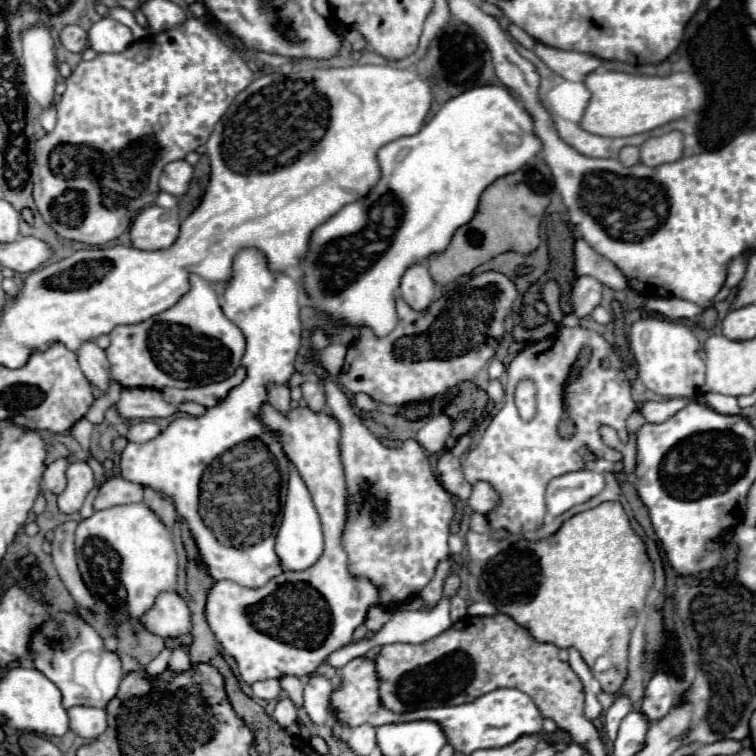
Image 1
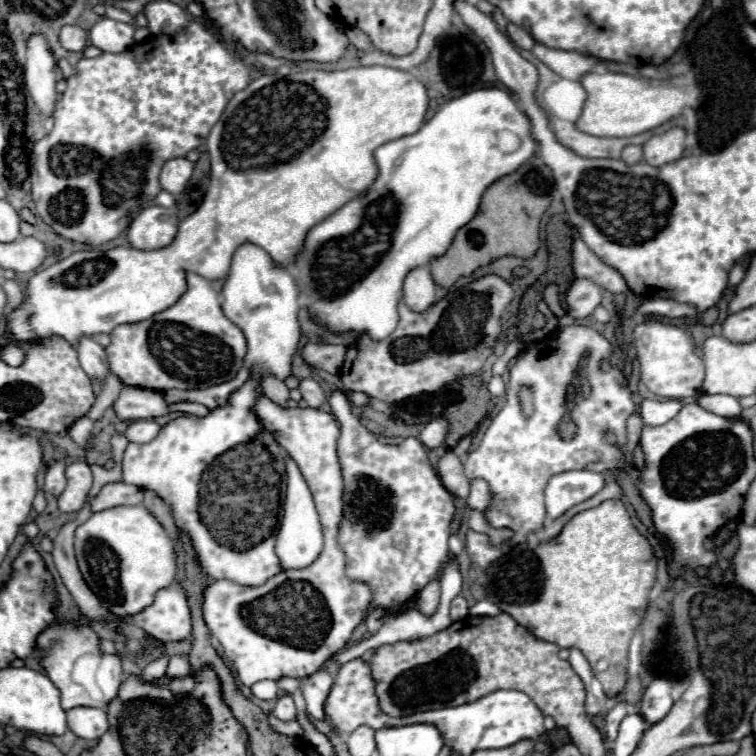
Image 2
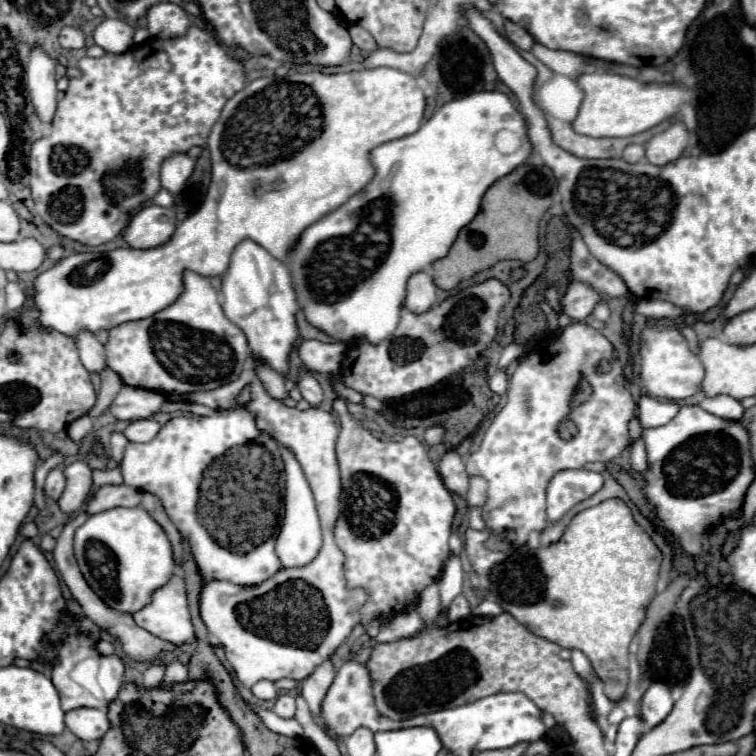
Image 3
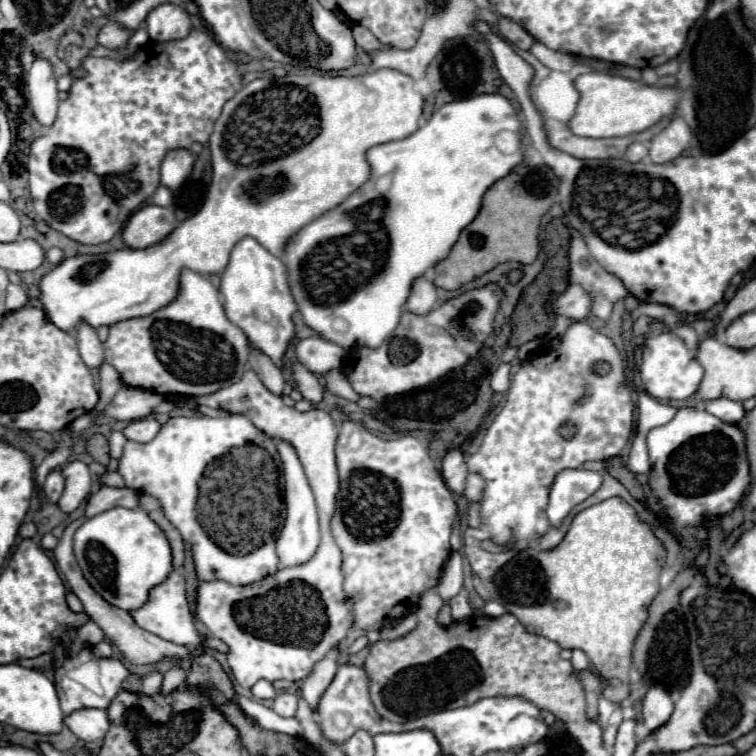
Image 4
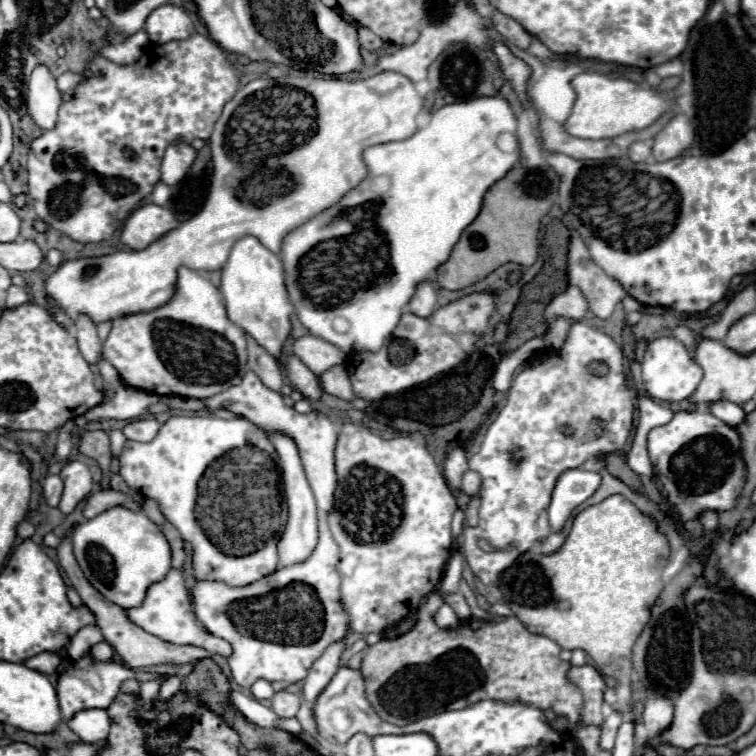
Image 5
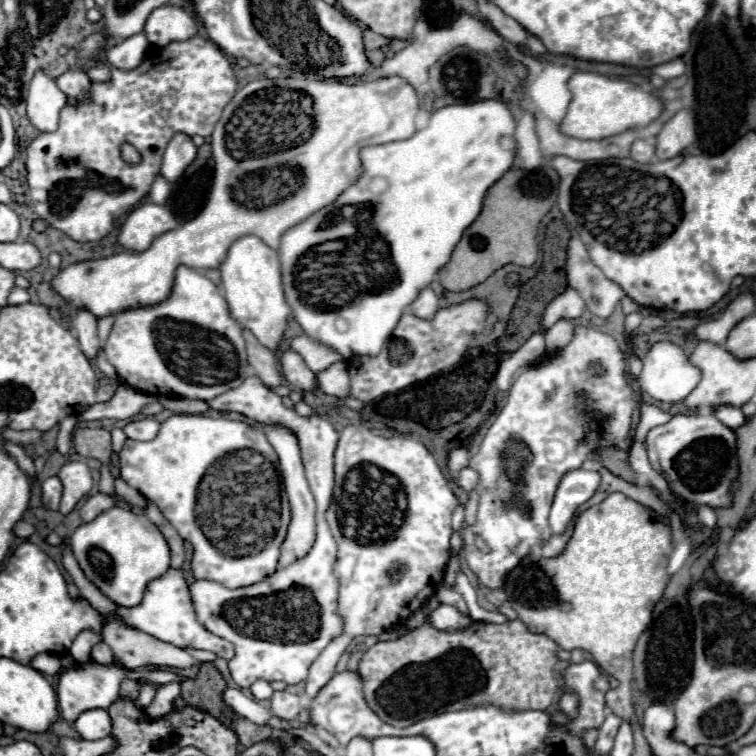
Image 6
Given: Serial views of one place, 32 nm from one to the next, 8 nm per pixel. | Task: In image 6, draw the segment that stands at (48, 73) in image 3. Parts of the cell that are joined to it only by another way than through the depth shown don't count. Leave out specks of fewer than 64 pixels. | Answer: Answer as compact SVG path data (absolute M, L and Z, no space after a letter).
M38 72L30 84L26 104L30 124L40 132L54 132L58 128L60 110L68 104L68 96L56 86L54 78Z

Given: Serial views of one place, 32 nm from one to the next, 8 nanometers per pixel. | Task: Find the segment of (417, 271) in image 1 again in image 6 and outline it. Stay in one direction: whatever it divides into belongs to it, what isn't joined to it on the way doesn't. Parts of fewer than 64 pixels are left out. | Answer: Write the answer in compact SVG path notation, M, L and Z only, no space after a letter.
M424 288L420 292L420 296L410 304L408 312L412 312L414 316L422 318L422 320L432 320L432 316L440 310L438 304L438 296L432 292L432 288Z

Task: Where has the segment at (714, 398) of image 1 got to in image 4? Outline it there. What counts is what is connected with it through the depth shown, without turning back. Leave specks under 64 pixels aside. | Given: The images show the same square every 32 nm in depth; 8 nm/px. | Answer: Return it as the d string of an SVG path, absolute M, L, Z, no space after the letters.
M716 398L716 400L706 400L702 402L706 412L712 412L714 416L718 416L720 420L728 422L728 424L738 424L742 420L744 408L740 402L728 400L728 398Z

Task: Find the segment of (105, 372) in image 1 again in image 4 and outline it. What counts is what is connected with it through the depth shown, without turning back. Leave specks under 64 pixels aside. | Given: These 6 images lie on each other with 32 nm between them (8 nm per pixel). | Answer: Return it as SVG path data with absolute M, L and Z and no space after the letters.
M80 324L80 328L76 328L76 340L80 356L86 362L86 366L98 368L104 362L104 346L98 340L96 330L88 328L88 324Z

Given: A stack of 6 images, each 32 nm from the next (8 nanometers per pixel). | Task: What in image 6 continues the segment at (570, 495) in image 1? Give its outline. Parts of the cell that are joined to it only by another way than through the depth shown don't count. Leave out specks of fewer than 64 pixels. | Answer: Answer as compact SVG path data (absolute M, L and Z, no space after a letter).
M588 470L568 472L558 490L550 510L550 528L554 534L564 534L580 504L590 500L600 486L600 474Z

